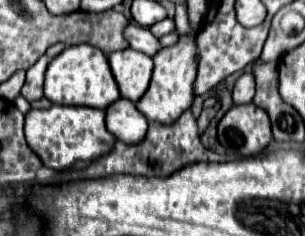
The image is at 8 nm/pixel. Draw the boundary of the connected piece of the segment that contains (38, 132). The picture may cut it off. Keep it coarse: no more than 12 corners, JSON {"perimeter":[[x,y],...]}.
{"perimeter":[[53,104],[25,114],[25,138],[53,170],[113,148],[105,112]]}

